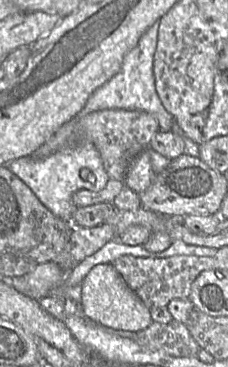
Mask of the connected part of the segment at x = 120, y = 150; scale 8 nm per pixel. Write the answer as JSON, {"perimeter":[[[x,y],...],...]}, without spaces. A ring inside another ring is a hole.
{"perimeter":[[[104,109],[80,116],[77,114],[63,124],[43,145],[29,157],[45,159],[52,154],[93,143],[98,150],[109,178],[124,181],[131,160],[149,147],[153,135],[159,131],[157,119],[140,110]]]}

